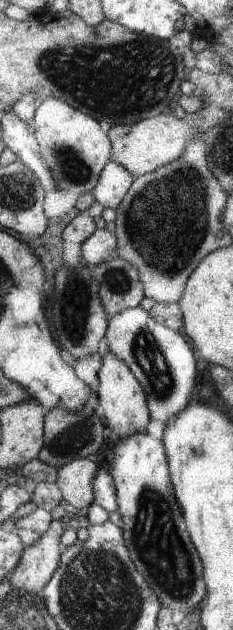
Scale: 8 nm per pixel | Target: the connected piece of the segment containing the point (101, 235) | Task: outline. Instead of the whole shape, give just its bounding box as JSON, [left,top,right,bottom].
[83,229,119,265]

